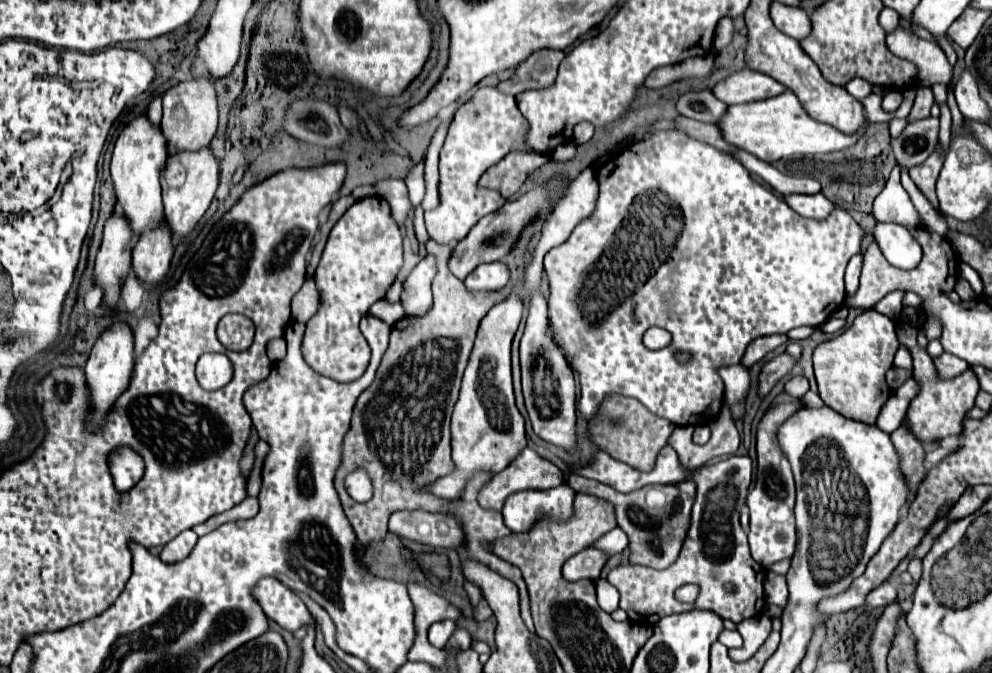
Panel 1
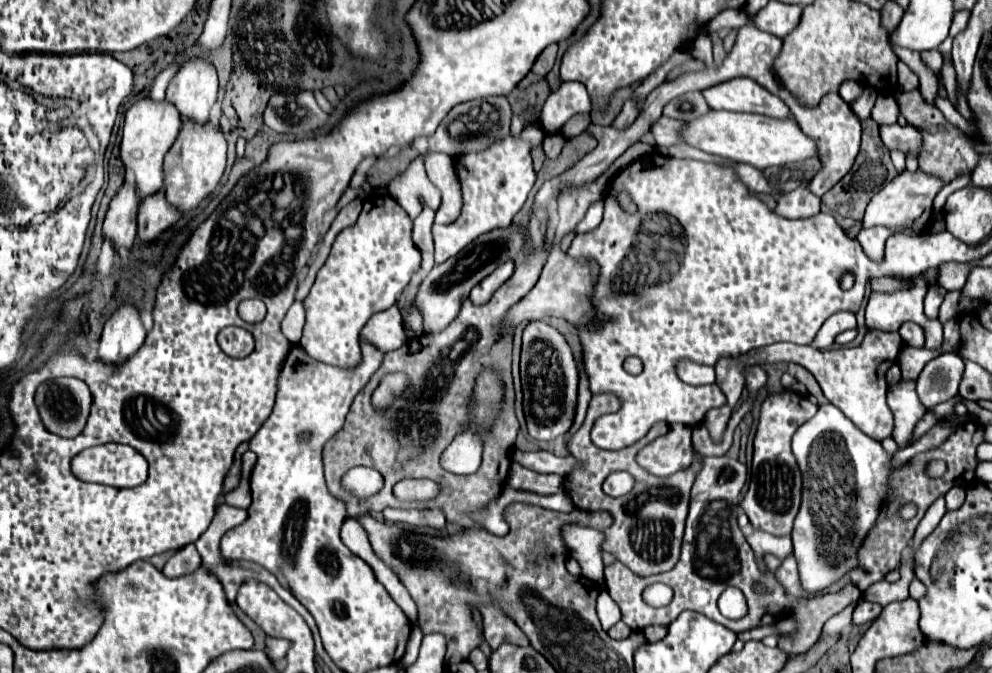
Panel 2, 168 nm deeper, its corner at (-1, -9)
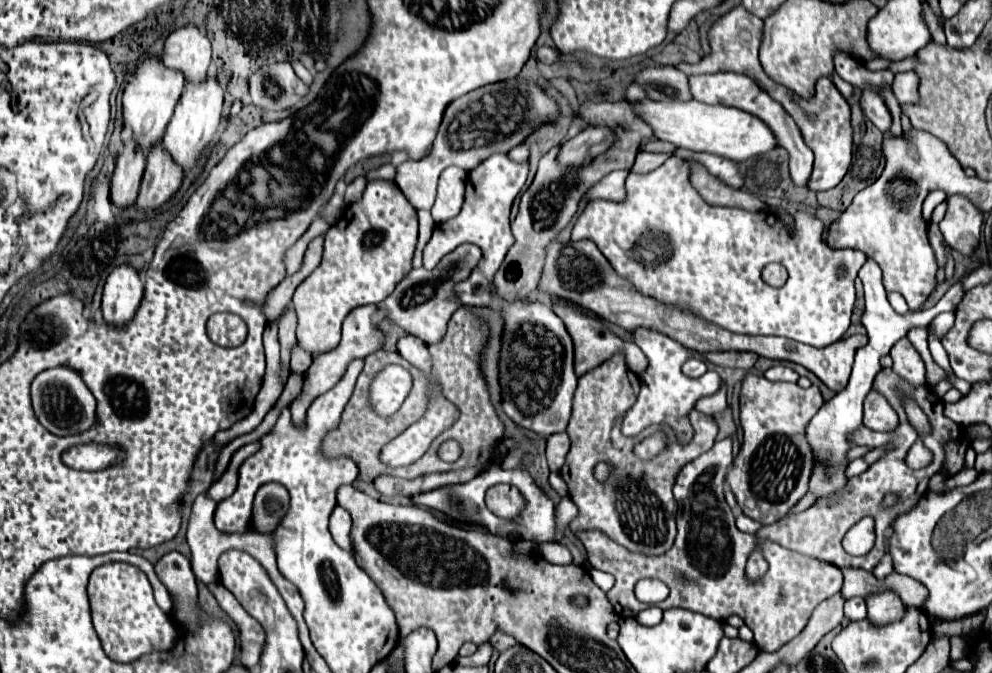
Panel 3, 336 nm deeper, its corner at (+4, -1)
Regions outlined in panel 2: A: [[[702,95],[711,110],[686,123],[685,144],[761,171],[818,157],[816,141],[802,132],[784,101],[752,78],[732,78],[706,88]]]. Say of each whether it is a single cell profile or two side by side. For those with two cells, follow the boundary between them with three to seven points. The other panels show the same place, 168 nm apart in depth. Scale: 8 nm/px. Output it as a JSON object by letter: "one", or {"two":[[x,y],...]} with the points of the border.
{"A":{"two":[[711,110],[758,112],[775,118],[784,118],[790,115]]}}

